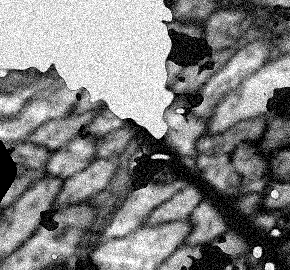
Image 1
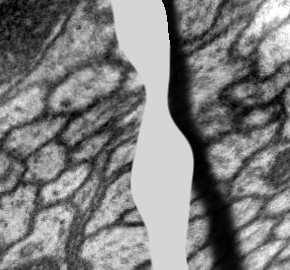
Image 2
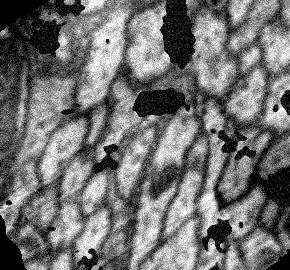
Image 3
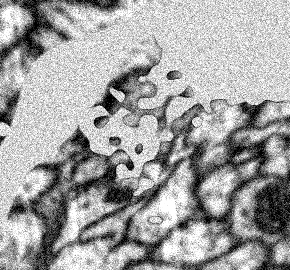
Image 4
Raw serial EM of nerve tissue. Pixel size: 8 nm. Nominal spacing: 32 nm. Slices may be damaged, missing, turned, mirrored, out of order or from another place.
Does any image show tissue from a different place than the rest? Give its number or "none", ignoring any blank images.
none

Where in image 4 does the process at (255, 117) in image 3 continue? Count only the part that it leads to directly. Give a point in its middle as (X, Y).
(214, 192)

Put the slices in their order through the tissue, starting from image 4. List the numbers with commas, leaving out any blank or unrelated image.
4, 2, 1, 3

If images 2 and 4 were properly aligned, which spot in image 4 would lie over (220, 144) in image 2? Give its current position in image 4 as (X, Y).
(207, 179)

